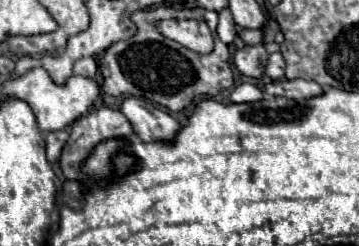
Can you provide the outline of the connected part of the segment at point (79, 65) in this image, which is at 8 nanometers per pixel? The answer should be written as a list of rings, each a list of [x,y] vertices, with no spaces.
[[[81,58],[81,60],[77,60],[75,66],[73,66],[73,74],[93,78],[97,74],[97,62],[95,62],[95,58]]]

